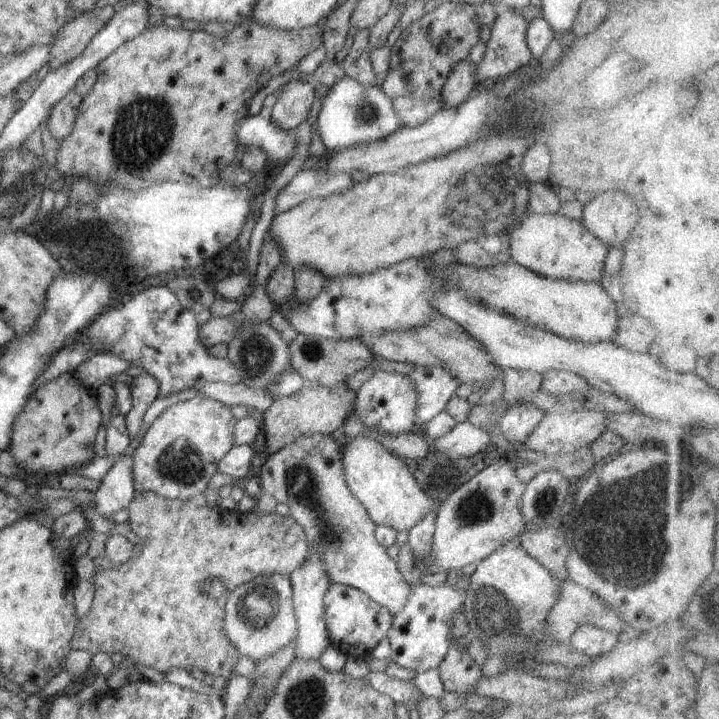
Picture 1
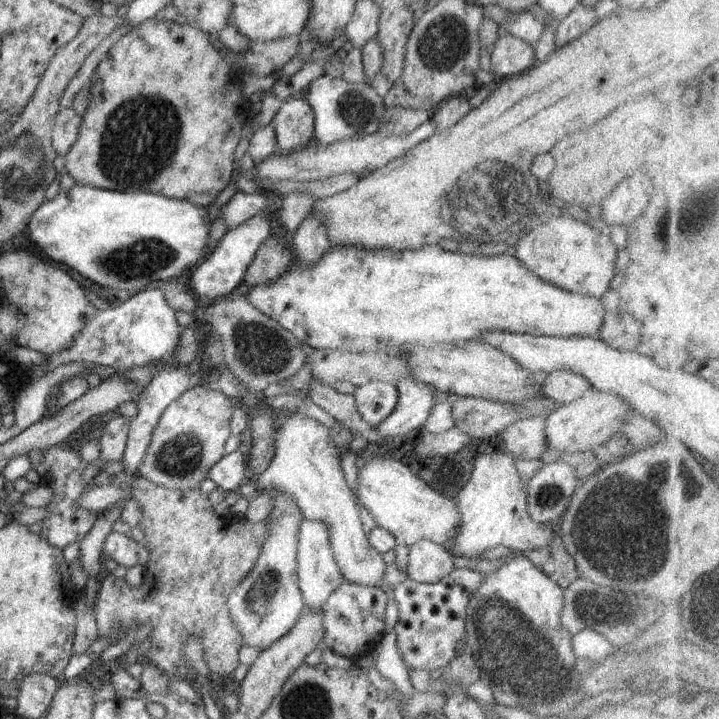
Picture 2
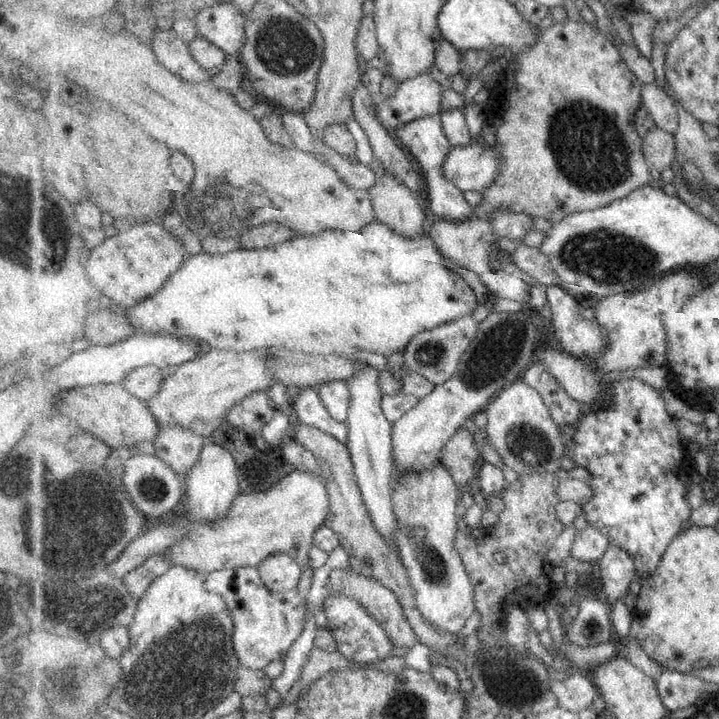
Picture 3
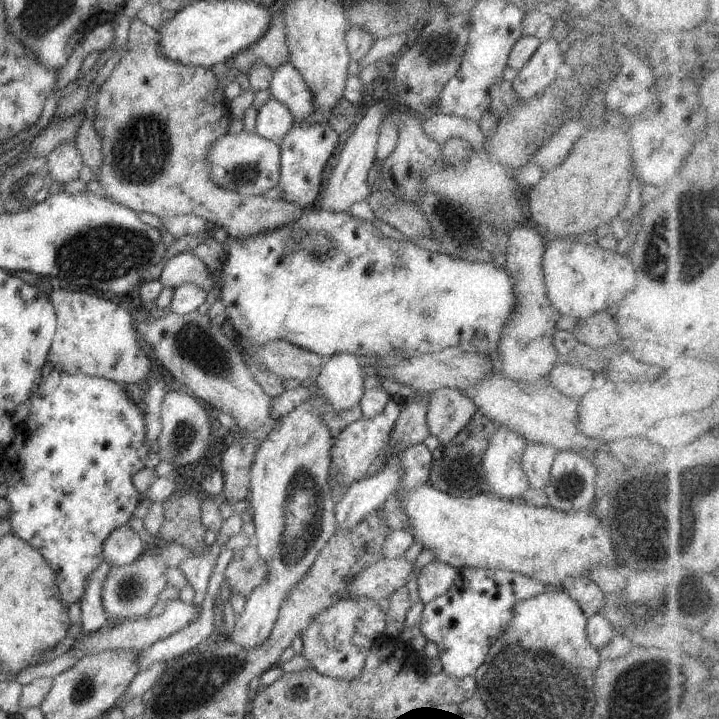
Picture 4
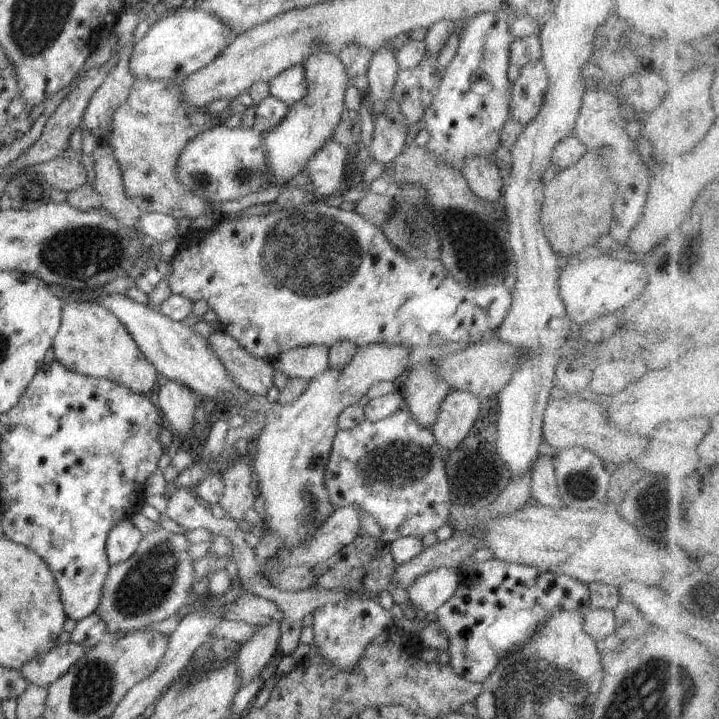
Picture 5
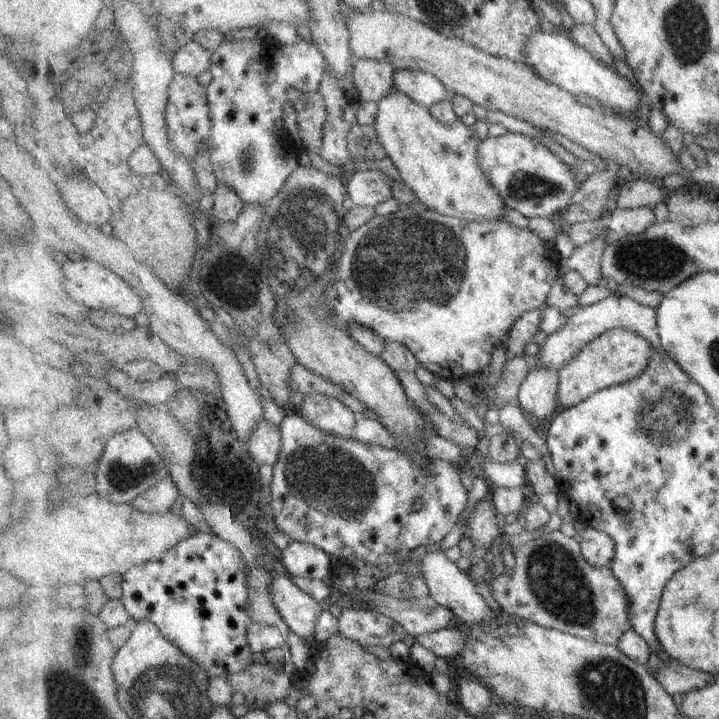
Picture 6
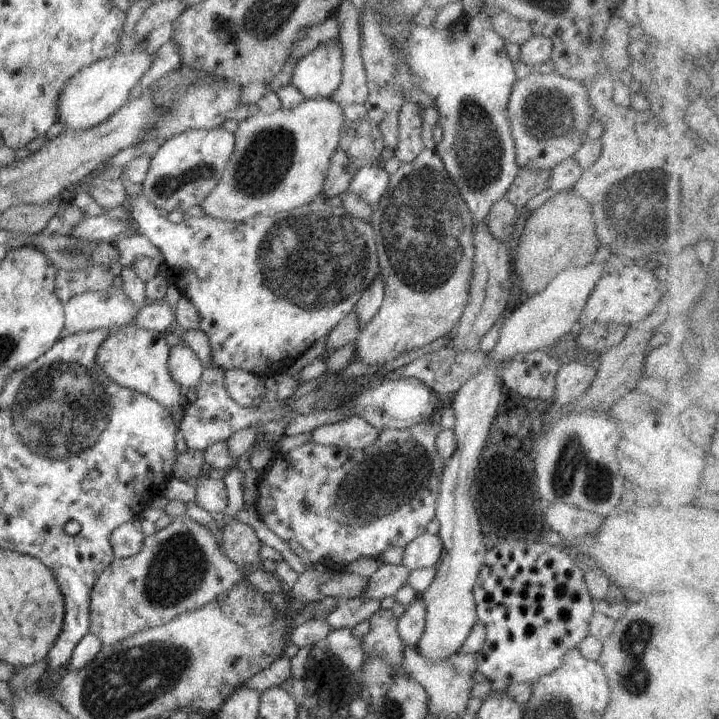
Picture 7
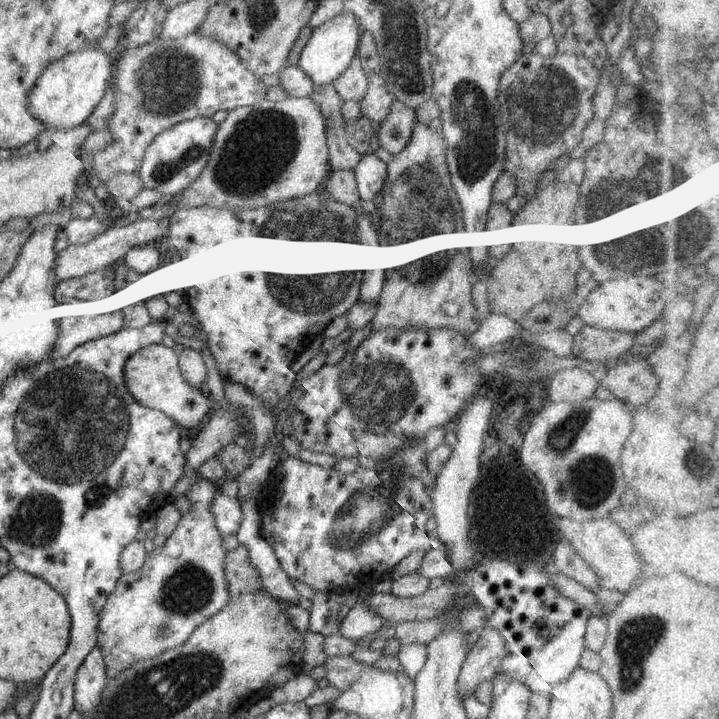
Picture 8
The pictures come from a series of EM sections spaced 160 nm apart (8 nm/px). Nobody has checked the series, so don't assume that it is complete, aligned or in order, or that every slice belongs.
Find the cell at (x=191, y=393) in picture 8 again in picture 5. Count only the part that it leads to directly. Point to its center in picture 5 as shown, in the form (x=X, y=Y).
(x=92, y=341)

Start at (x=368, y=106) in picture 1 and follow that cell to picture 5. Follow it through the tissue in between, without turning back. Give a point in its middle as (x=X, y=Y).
(x=290, y=86)

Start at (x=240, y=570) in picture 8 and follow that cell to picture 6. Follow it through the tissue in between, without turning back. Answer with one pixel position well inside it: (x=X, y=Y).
(x=483, y=526)

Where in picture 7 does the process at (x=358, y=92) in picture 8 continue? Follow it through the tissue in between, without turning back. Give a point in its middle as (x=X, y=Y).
(x=354, y=89)

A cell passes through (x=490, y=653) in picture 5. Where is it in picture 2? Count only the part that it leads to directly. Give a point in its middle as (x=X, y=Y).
(x=433, y=617)

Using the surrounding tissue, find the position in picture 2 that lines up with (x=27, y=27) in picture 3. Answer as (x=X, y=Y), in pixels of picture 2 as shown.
(x=700, y=25)

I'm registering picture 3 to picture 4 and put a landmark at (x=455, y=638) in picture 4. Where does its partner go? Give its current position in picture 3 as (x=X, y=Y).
(x=254, y=636)

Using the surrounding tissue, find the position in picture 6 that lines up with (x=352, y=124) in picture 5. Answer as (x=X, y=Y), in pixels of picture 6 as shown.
(x=369, y=132)

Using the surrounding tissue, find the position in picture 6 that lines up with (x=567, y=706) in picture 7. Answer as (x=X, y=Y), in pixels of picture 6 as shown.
(x=148, y=698)

